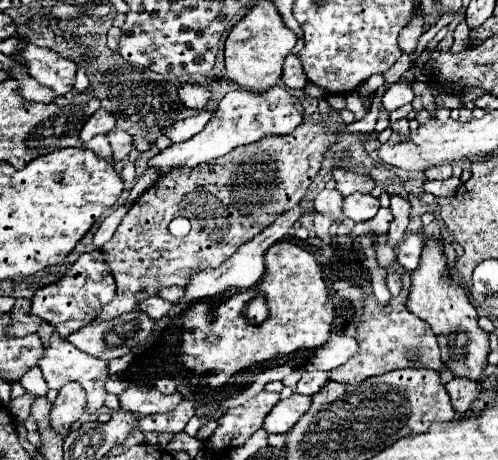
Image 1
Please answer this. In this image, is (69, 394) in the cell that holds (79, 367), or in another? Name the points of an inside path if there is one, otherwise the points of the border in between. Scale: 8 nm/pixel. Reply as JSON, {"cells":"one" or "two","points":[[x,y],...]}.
{"cells":"two","points":[[58,389],[70,381],[81,384],[86,392],[86,412]]}

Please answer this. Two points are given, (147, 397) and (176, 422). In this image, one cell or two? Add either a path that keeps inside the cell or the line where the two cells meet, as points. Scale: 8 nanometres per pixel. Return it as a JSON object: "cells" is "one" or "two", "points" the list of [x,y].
{"cells":"two","points":[[142,416],[170,412],[171,410],[174,410],[179,404],[181,404],[181,402],[185,399]]}

